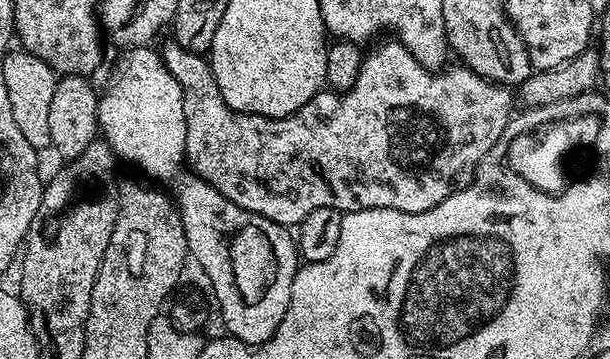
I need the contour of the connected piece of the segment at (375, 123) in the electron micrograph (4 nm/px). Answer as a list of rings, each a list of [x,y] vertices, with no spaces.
[[[398,39],[387,40],[391,41],[377,46],[371,54],[367,53],[362,58],[359,74],[352,89],[344,89],[340,93],[320,91],[313,99],[309,99],[309,103],[305,103],[305,107],[301,107],[295,113],[290,113],[287,117],[262,117],[260,113],[242,113],[236,109],[230,109],[217,87],[217,79],[211,70],[210,60],[204,54],[185,50],[175,40],[168,40],[168,45],[161,49],[161,56],[165,67],[169,67],[173,79],[177,79],[181,87],[185,107],[186,164],[201,180],[208,181],[214,189],[221,191],[225,199],[237,203],[237,207],[245,207],[245,211],[253,211],[284,227],[298,227],[305,219],[305,215],[309,215],[309,211],[317,211],[317,207],[338,209],[343,213],[352,213],[362,209],[396,209],[406,213],[420,213],[437,207],[437,203],[441,203],[451,193],[468,188],[474,182],[471,180],[477,177],[481,159],[489,155],[489,147],[493,147],[493,143],[501,139],[501,131],[505,131],[505,127],[513,119],[512,90],[505,85],[494,85],[493,82],[485,80],[462,63],[451,63],[438,71],[426,69],[421,67],[421,63],[417,63],[417,59],[413,59],[411,52]]]

